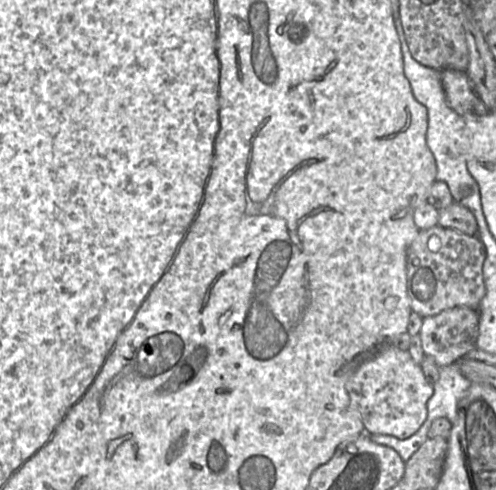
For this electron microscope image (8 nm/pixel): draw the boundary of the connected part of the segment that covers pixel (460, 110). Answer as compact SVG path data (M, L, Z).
M444 69L441 82L449 106L459 115L466 117L478 95L474 92L466 71Z

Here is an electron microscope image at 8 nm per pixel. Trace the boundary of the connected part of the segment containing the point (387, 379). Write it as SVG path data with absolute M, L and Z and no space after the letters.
M393 345L386 346L375 357L362 363L346 382L351 409L361 418L368 435L389 435L407 439L415 434L427 418L427 402L434 392L434 385L424 376L421 365L416 364L410 353Z

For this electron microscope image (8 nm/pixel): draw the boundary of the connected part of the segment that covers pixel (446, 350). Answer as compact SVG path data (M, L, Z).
M457 306L437 315L425 317L420 330L424 354L434 358L439 367L449 366L477 348L479 316L476 309Z

